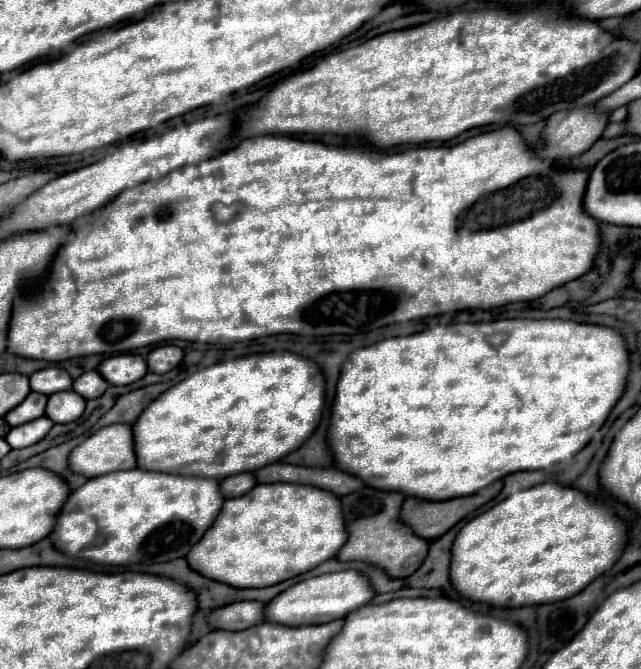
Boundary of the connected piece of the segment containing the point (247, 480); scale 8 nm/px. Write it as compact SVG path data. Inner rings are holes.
M238 473L238 475L226 477L220 483L220 489L222 489L222 495L230 499L230 497L240 497L242 493L248 493L256 483L258 481L256 481L254 473Z

